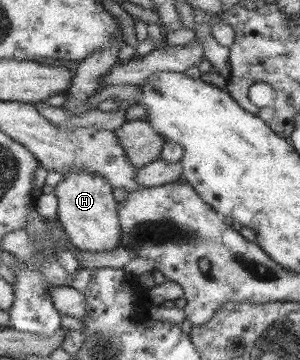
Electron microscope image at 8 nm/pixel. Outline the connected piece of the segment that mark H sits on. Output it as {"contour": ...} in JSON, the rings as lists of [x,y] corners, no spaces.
{"contour":[[[85,170],[67,172],[63,176],[54,192],[60,202],[60,221],[71,243],[77,249],[99,253],[119,247],[123,231],[120,206],[113,195],[112,183],[105,176]]]}

